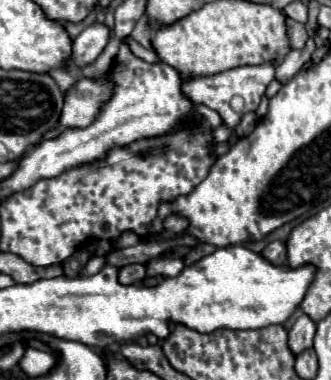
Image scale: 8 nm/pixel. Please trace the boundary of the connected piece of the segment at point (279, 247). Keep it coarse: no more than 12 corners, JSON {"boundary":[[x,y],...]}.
{"boundary":[[270,242],[262,256],[274,266],[286,262],[284,242]]}

